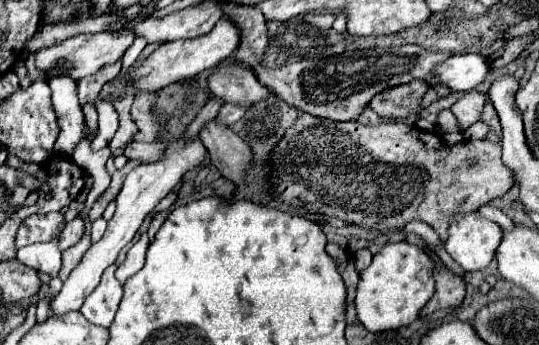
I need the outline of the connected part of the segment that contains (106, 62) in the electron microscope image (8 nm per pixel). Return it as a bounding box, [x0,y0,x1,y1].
[36,16,145,80]

